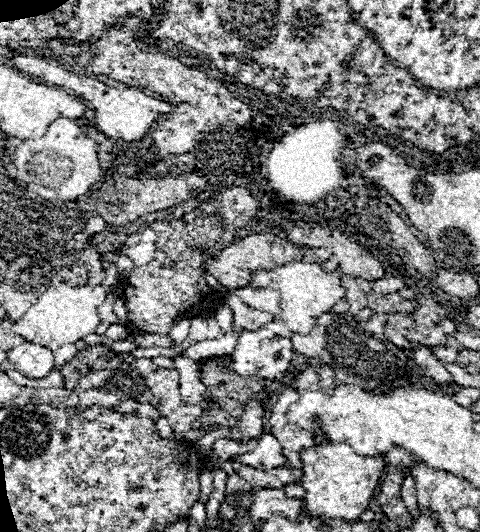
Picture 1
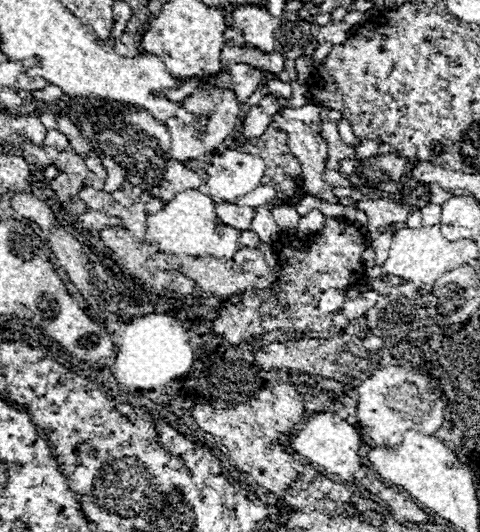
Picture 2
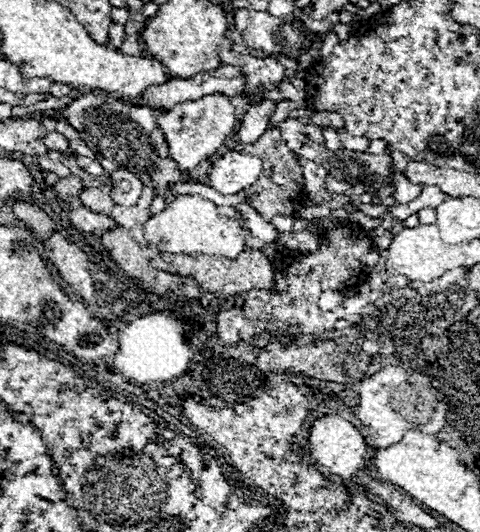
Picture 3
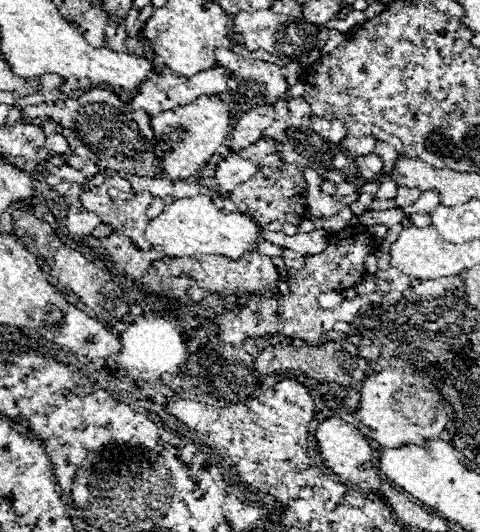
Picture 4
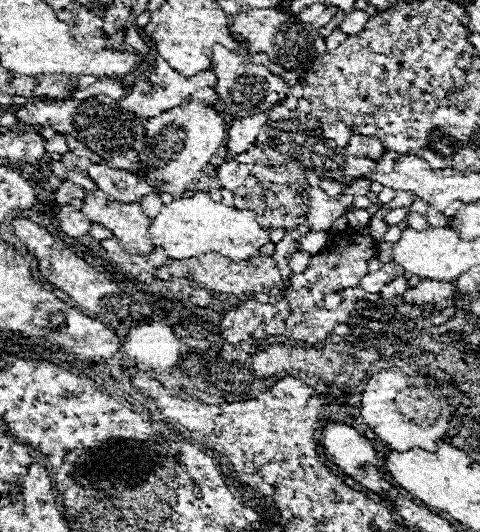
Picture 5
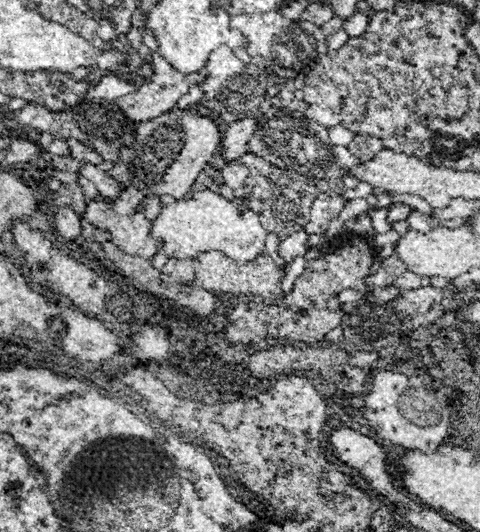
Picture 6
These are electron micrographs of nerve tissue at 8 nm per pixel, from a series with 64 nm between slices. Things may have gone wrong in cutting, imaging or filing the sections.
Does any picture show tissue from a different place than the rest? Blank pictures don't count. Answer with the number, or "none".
none

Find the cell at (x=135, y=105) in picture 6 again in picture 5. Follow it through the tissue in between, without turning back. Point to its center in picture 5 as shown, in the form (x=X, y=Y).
(x=163, y=90)

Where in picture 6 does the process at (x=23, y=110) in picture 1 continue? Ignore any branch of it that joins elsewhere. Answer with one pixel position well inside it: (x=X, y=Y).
(x=465, y=485)

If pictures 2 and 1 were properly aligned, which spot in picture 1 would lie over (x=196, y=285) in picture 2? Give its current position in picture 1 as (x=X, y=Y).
(x=279, y=238)

